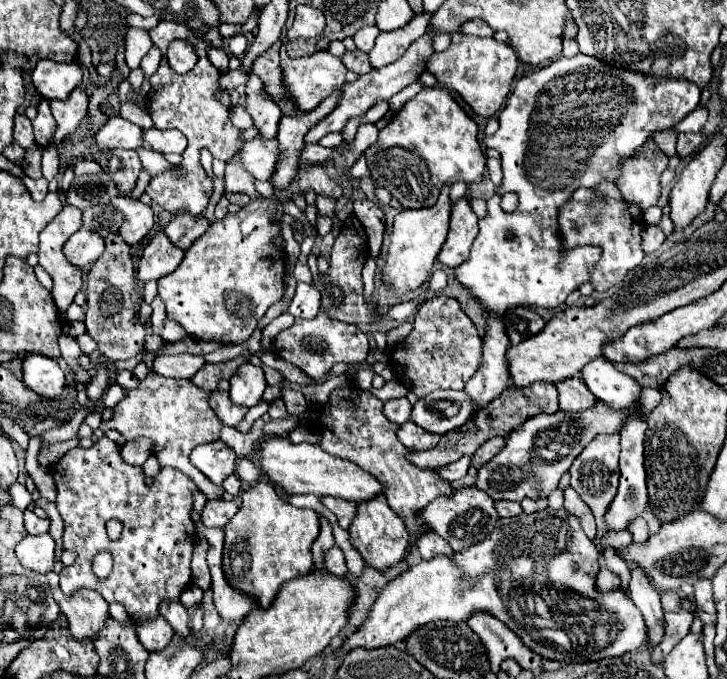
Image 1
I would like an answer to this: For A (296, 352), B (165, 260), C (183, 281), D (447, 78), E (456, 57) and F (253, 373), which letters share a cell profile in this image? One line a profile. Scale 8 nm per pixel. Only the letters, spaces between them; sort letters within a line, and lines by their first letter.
A
B
C
D E
F

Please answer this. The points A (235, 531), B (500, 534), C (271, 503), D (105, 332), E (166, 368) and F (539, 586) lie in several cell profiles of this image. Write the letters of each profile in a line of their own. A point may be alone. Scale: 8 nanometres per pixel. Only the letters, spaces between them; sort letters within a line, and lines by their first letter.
A C
B F
D
E

